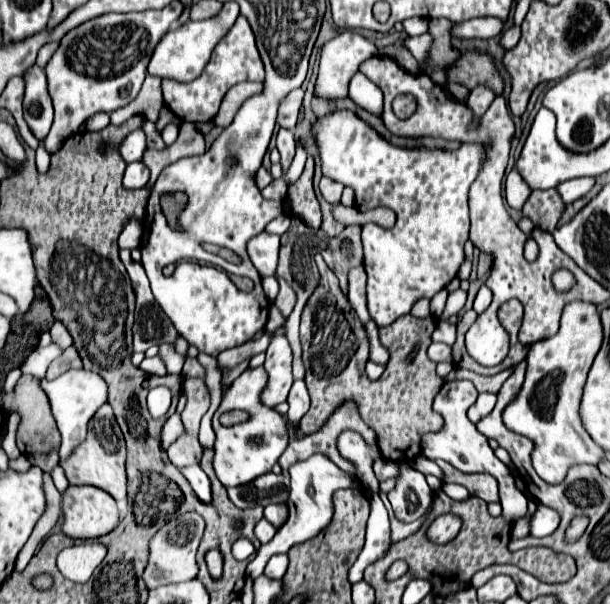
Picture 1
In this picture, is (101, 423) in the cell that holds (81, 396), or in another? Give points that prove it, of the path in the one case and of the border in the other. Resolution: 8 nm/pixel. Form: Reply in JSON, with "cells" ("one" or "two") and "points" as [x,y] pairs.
{"cells":"two","points":[[74,452],[87,438],[88,426],[95,413],[103,405],[108,404]]}

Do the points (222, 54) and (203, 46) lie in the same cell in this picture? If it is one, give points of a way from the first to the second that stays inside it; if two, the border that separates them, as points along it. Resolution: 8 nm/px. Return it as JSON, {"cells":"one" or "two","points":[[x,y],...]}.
{"cells":"two","points":[[200,75],[210,61],[213,49],[231,28]]}

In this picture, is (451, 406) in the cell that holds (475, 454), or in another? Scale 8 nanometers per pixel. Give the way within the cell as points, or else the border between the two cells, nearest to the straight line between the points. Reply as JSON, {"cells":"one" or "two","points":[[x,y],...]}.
{"cells":"one","points":[[459,430]]}

